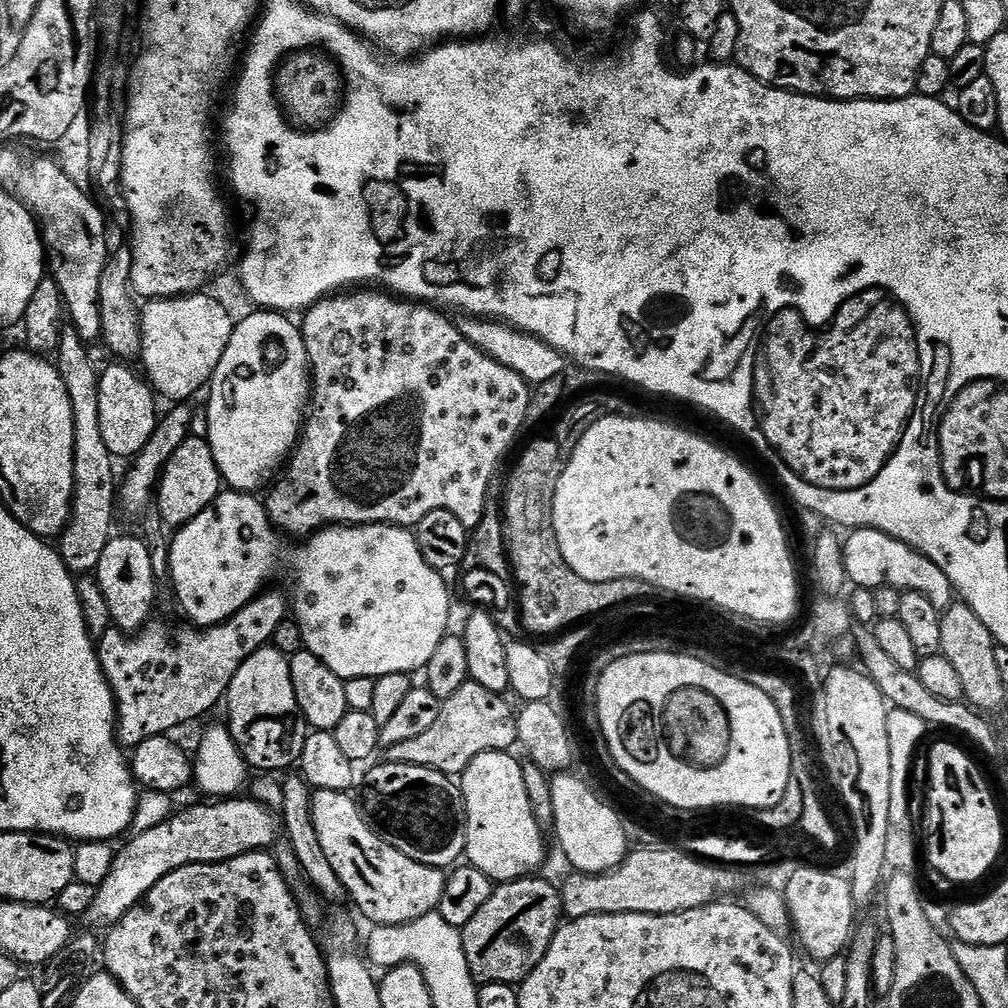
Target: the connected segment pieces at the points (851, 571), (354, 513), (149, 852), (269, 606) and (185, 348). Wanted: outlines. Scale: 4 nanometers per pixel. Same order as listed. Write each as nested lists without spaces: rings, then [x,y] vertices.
[[[857,528],[847,533],[843,541],[844,565],[849,581],[858,588],[898,588],[901,592],[926,594],[938,609],[948,608],[954,603],[950,578],[930,562],[916,548],[894,538],[877,528]]]
[[[348,290],[343,294],[333,294],[323,300],[319,300],[317,304],[312,305],[311,308],[303,313],[302,319],[304,319],[304,324],[302,323],[302,331],[304,333],[304,345],[306,346],[308,366],[310,369],[310,407],[307,409],[306,419],[302,424],[299,441],[290,459],[287,461],[282,475],[271,485],[271,488],[273,487],[272,493],[269,494],[268,500],[266,499],[268,515],[273,525],[275,525],[281,533],[287,534],[287,532],[293,532],[294,535],[300,536],[296,538],[307,538],[311,536],[312,533],[318,532],[320,529],[329,526],[347,526],[350,524],[395,524],[397,526],[414,526],[418,522],[422,522],[422,518],[426,518],[426,514],[432,513],[433,510],[450,510],[450,514],[455,514],[455,516],[458,517],[458,522],[462,522],[462,526],[466,526],[469,530],[476,528],[478,522],[482,522],[484,508],[490,502],[488,487],[492,484],[492,475],[495,474],[496,467],[500,464],[500,459],[507,454],[508,447],[515,442],[516,435],[518,435],[519,432],[522,432],[522,429],[524,428],[524,419],[528,413],[530,385],[514,370],[502,366],[494,358],[490,358],[482,350],[478,350],[478,346],[474,346],[470,343],[468,339],[460,333],[459,327],[457,327],[455,323],[451,324],[444,316],[447,315],[445,315],[443,311],[437,310],[435,307],[429,306],[423,302],[413,302],[395,294],[389,294],[384,290]]]
[[[220,798],[215,802],[204,802],[208,804],[196,804],[193,808],[186,809],[185,812],[177,811],[161,825],[154,826],[153,829],[146,830],[145,833],[133,835],[132,841],[124,849],[121,847],[117,851],[114,866],[110,866],[110,874],[106,874],[106,878],[97,887],[94,902],[82,918],[83,923],[88,923],[86,925],[96,930],[99,930],[98,928],[101,930],[111,928],[146,893],[154,890],[154,886],[158,882],[162,882],[162,878],[166,878],[166,874],[170,874],[187,864],[217,864],[223,860],[238,858],[244,852],[263,852],[271,849],[278,837],[278,820],[277,817],[276,820],[272,817],[275,816],[273,809],[253,798],[240,799]]]
[[[261,591],[256,599],[242,606],[242,610],[234,613],[229,620],[210,628],[187,626],[175,632],[170,625],[156,618],[132,635],[113,626],[98,637],[100,665],[116,700],[116,741],[121,748],[131,750],[146,742],[146,738],[175,733],[175,728],[206,715],[219,700],[221,703],[227,697],[230,682],[234,674],[238,674],[238,666],[242,666],[242,662],[246,662],[246,658],[250,658],[250,654],[258,649],[269,647],[274,630],[278,630],[278,626],[289,619],[289,597],[285,593],[283,596],[280,592],[268,591]]]
[[[208,294],[190,296],[174,296],[170,300],[148,300],[140,314],[142,326],[142,350],[139,359],[144,360],[143,375],[152,386],[157,397],[164,396],[168,402],[188,402],[195,392],[203,393],[211,385],[214,370],[218,370],[218,362],[222,362],[222,354],[226,354],[226,346],[230,342],[230,334],[234,327],[234,319],[228,308],[220,300]]]

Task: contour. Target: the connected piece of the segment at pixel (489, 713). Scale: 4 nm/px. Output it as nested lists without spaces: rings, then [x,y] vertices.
[[[466,683],[449,700],[440,705],[438,722],[430,726],[418,738],[410,742],[398,742],[398,746],[387,749],[386,756],[394,764],[413,764],[438,770],[453,778],[459,777],[478,758],[487,752],[508,752],[517,747],[518,726],[514,708],[504,701],[498,692],[486,690],[486,686]]]

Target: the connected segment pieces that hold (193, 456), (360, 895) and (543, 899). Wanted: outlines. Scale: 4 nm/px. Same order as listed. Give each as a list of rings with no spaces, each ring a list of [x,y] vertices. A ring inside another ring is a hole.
[[[193,434],[174,450],[170,462],[166,462],[164,472],[154,497],[154,504],[161,512],[161,518],[169,529],[178,530],[183,524],[188,524],[210,502],[214,502],[222,491],[222,477],[214,462],[214,450],[210,450],[207,439],[203,435]]]
[[[321,788],[312,794],[314,830],[318,830],[318,842],[322,842],[322,850],[326,850],[326,858],[330,858],[347,899],[356,903],[357,910],[372,926],[414,922],[414,918],[437,911],[442,902],[445,869],[414,862],[402,850],[394,850],[390,842],[382,842],[365,820],[361,805],[350,797],[348,792]]]
[[[533,874],[523,880],[505,880],[492,889],[490,899],[466,922],[460,937],[466,950],[466,962],[477,985],[511,984],[519,986],[546,958],[550,942],[560,929],[564,911],[559,887]]]

